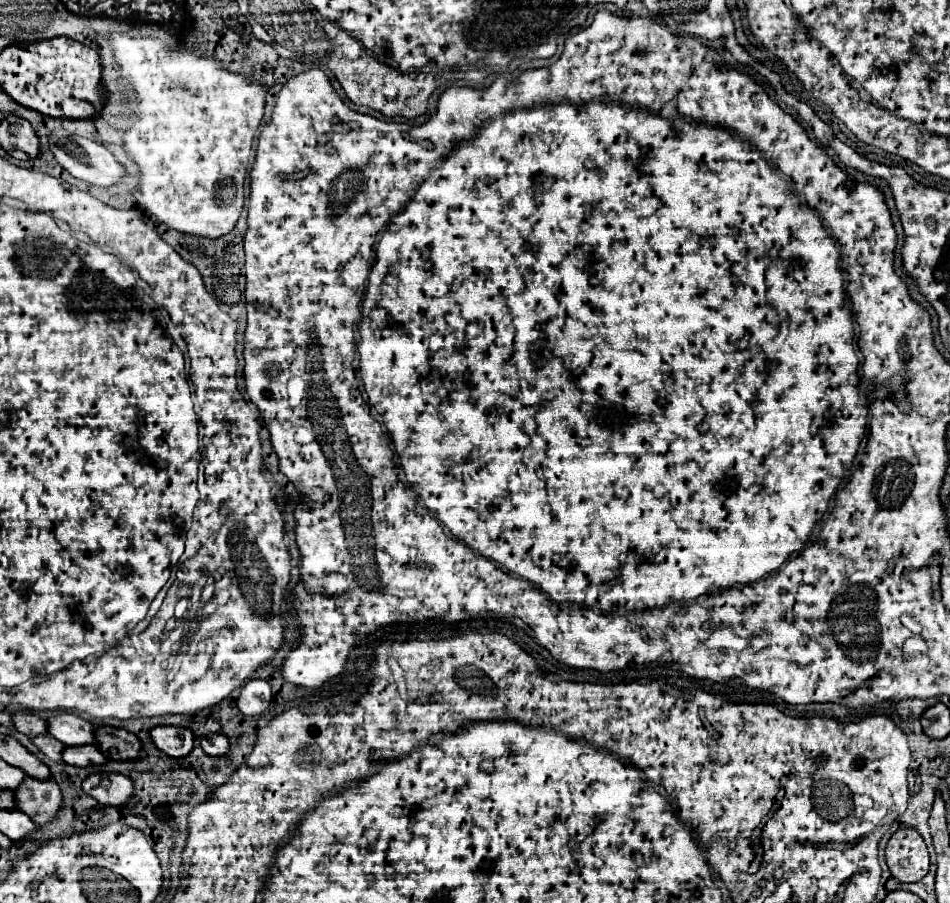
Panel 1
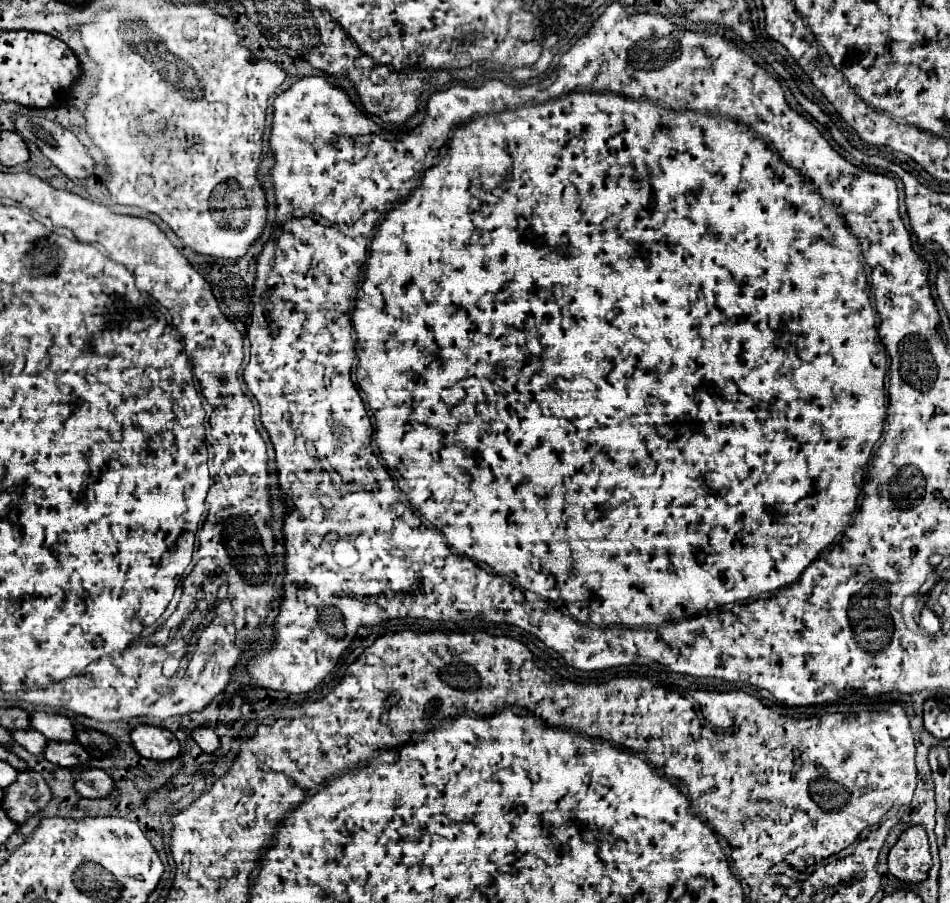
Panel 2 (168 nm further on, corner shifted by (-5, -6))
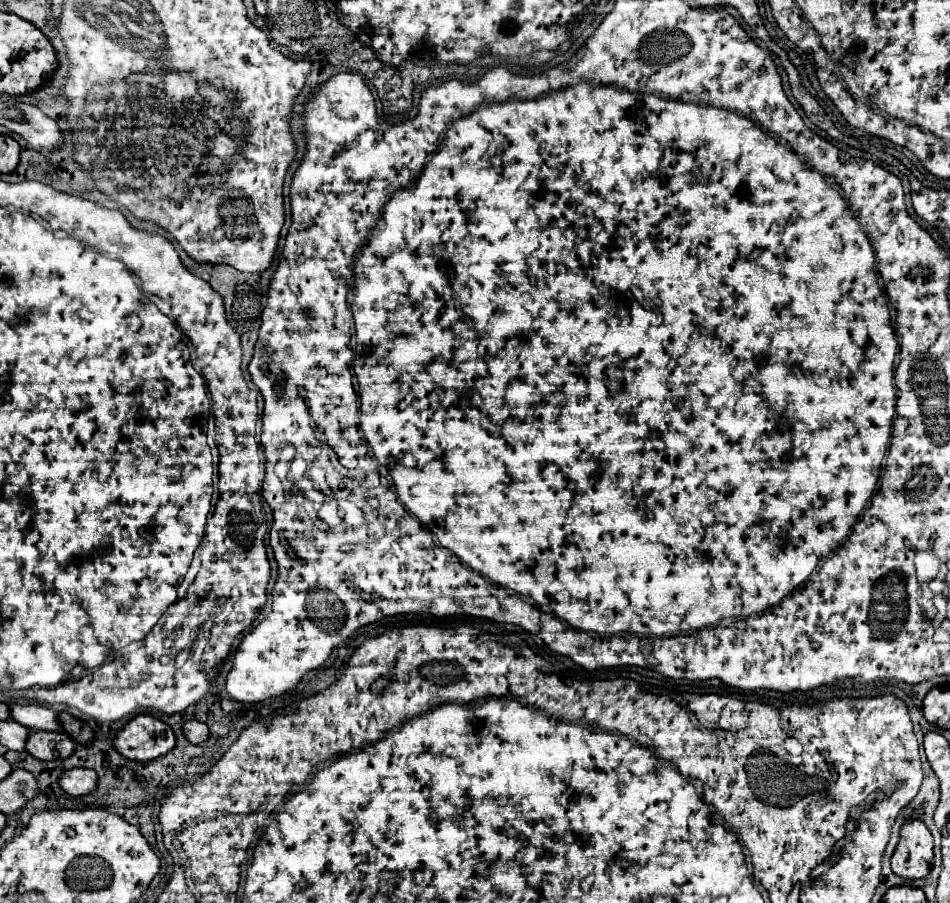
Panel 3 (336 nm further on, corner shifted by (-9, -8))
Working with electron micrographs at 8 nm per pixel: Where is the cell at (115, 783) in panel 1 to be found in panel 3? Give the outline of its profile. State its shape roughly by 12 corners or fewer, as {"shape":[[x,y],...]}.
{"shape":[[72,768],[60,776],[70,796],[86,796],[98,788],[98,774]]}

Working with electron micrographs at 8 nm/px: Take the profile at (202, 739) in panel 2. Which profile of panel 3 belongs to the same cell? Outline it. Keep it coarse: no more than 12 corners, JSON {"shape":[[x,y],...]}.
{"shape":[[198,720],[184,722],[186,740],[202,744],[210,738],[210,728]]}

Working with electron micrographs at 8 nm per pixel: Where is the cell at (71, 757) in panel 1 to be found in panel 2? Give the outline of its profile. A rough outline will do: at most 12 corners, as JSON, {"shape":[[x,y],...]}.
{"shape":[[48,742],[44,758],[60,766],[90,760],[76,742]]}

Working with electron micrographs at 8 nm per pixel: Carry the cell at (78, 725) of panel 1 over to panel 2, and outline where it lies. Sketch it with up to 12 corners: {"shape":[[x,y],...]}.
{"shape":[[30,712],[30,726],[48,740],[76,740],[72,720]]}

